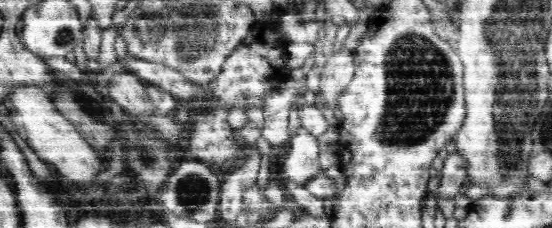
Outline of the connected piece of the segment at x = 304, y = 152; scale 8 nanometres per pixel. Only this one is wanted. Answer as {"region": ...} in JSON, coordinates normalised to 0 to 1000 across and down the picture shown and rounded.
{"region":[[[545,557],[522,618],[522,649],[518,693],[513,697],[511,776],[547,816],[571,768],[585,759],[587,741],[582,741],[578,719],[580,649],[576,645],[576,605],[562,579]]]}

